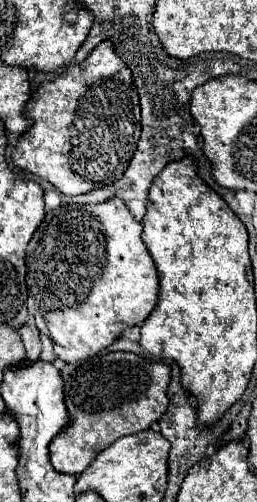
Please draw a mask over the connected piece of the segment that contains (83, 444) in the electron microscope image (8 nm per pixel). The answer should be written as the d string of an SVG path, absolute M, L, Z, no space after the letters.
M108 352L78 364L64 384L70 424L50 444L52 466L62 474L78 476L114 440L148 430L168 406L168 382L170 368L166 364L130 352Z

